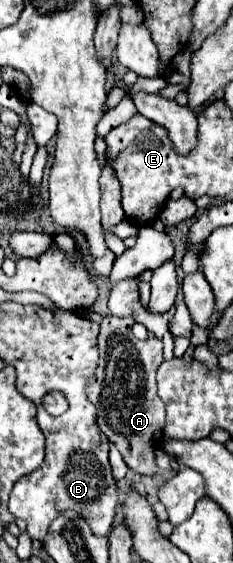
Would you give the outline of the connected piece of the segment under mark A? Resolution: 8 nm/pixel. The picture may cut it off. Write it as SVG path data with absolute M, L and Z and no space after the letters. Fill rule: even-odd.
M108 316L100 324L98 368L86 384L88 400L98 408L98 426L120 450L124 462L136 474L156 474L154 452L164 430L164 404L156 394L156 370L162 364L162 342L158 338L138 340L132 334L134 316Z

